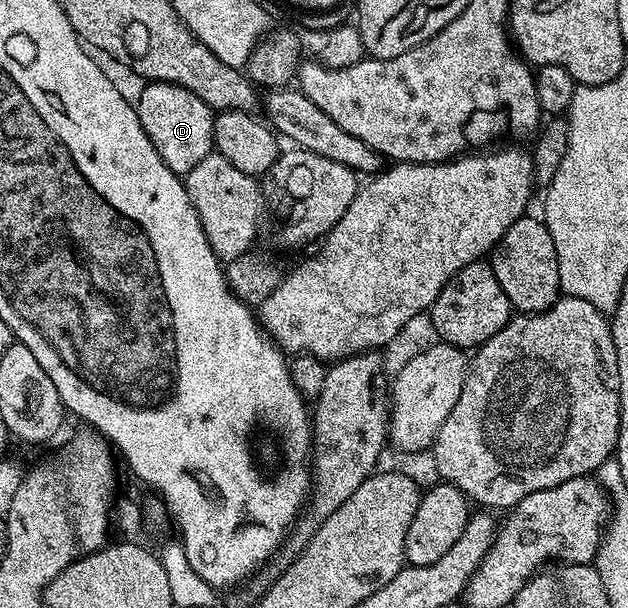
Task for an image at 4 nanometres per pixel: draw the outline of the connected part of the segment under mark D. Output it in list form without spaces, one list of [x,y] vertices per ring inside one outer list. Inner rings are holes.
[[[149,82],[135,107],[147,138],[151,138],[155,150],[159,150],[159,158],[167,162],[175,175],[183,178],[214,151],[214,109],[209,108],[203,98],[191,94],[191,90],[178,84]]]

